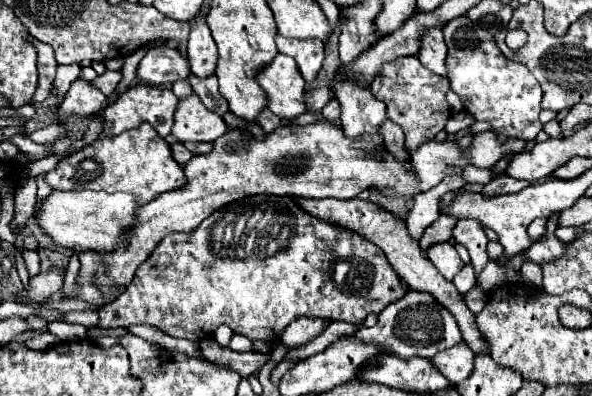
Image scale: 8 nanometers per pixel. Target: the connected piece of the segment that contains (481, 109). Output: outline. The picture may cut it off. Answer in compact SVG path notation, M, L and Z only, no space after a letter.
M467 16L449 20L443 26L443 34L449 48L447 70L451 90L461 96L465 110L471 112L477 120L491 122L491 128L497 132L499 140L535 140L535 136L543 128L539 122L541 88L535 76L531 76L531 72L527 72L523 64L505 58L497 48L493 36L483 28L475 28L475 24L467 20Z

